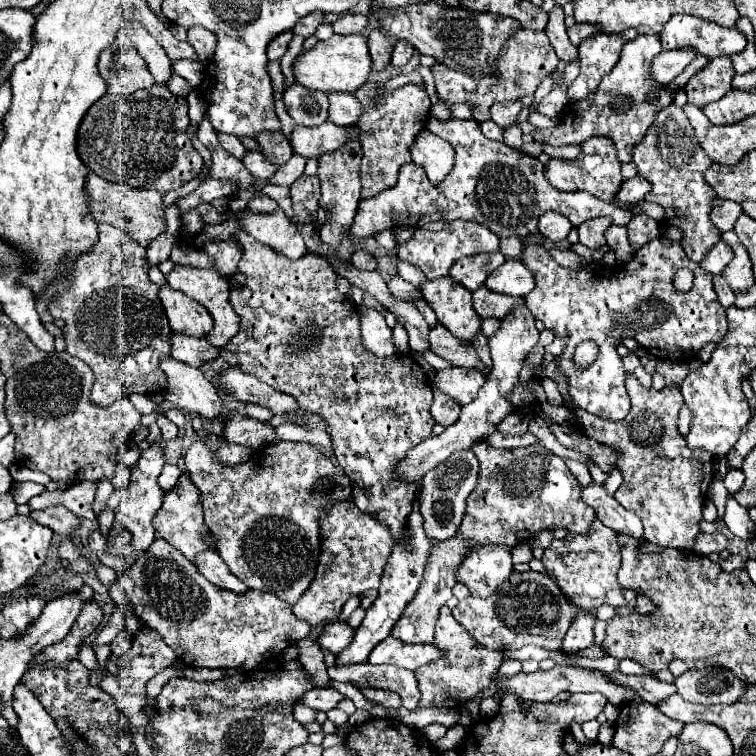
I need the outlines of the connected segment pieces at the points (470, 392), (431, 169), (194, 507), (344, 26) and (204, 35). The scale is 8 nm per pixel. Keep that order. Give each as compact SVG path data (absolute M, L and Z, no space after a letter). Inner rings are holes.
M444 368L436 370L432 376L432 382L462 406L476 398L484 380L486 378L478 368Z
M426 128L420 132L420 136L416 136L410 154L412 154L412 162L426 170L428 180L432 184L440 184L448 176L454 164L452 146L440 136L428 132Z
M182 472L176 486L170 488L164 494L164 502L156 514L154 520L154 528L156 534L160 538L164 538L166 542L170 542L176 550L180 550L188 560L194 560L194 556L202 550L208 548L208 544L202 540L204 534L208 534L208 528L204 524L202 518L202 504L200 504L200 492L196 488L196 484L192 484L192 478L188 476L188 472Z
M344 14L332 26L336 34L362 34L368 28L368 18L362 14Z
M194 26L188 30L188 42L190 46L196 50L198 54L198 60L202 64L208 64L212 58L214 58L214 48L216 48L216 40L214 40L214 34L206 28L200 28L200 26Z

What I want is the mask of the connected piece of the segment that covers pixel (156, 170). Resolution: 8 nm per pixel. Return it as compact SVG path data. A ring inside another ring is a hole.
M154 84L152 88L136 90L130 96L112 96L104 94L98 102L92 104L88 114L84 116L80 130L78 130L78 154L82 162L104 180L124 182L132 188L140 190L158 190L166 194L170 190L182 188L188 180L200 174L204 162L198 150L190 144L188 138L188 104L186 98L174 96L168 86Z

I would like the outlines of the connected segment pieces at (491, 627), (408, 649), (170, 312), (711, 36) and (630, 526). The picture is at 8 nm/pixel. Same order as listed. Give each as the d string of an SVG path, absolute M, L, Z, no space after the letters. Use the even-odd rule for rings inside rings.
M514 570L490 598L482 600L468 596L454 608L456 622L464 626L464 630L476 640L476 644L498 652L518 650L528 644L540 646L548 652L560 652L560 640L564 640L564 634L576 614L578 610L566 600L562 590L544 574L532 570Z
M388 636L372 650L372 656L368 658L368 662L394 664L400 668L416 670L416 668L430 664L444 656L443 650L436 648L434 644L430 644L430 646L432 646L432 650L428 650L426 644L402 644L402 642L394 640L392 636Z
M168 284L160 288L160 300L164 304L172 332L186 334L194 338L206 338L208 330L214 328L212 316L196 300L170 288Z
M676 14L664 30L660 32L662 46L666 50L682 48L682 46L696 46L700 54L708 58L716 56L732 56L742 52L748 44L748 38L738 28L724 28L712 24L708 20Z
M590 484L582 490L582 500L596 510L596 516L602 524L612 528L614 532L636 536L642 540L642 524L640 518L636 518L630 510L622 508L614 496L610 496L600 484Z

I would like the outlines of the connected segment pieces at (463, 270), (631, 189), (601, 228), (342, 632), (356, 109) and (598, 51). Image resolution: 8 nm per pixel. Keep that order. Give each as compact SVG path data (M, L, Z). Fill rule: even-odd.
M494 252L494 254L476 254L476 256L466 256L462 260L458 260L452 268L450 268L450 276L452 280L456 280L460 286L468 288L470 292L474 292L476 288L480 288L484 284L484 280L498 268L502 266L506 260L506 256L502 252Z
M634 176L630 180L624 180L624 186L620 188L616 200L618 200L618 204L624 204L624 202L640 202L640 200L644 200L644 196L648 192L650 192L648 180L644 180L642 176Z
M592 218L584 224L578 226L578 240L580 244L592 248L592 250L598 250L602 246L606 246L606 238L604 238L604 232L606 228L610 226L610 218Z
M332 622L324 628L320 636L320 646L338 654L352 642L352 632L354 628L350 628L346 622Z
M328 94L330 100L330 120L340 126L356 124L362 112L360 100L354 94Z
M624 30L620 34L596 34L580 42L578 56L580 56L580 74L568 86L568 100L586 100L592 92L596 92L600 80L616 66L620 60L622 46L630 42L638 32Z

